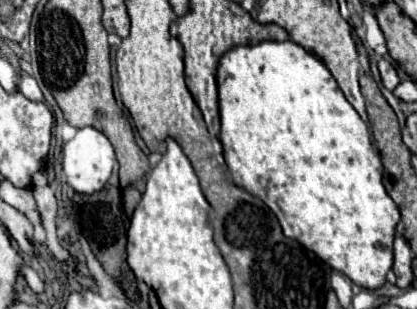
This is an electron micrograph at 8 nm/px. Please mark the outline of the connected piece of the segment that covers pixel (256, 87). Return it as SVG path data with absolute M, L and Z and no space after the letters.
M269 40L269 42L261 42L257 46L235 46L227 54L223 54L223 58L219 60L217 86L219 86L219 110L221 110L219 140L223 144L225 162L229 166L233 182L239 188L245 188L249 194L261 198L269 206L287 238L297 240L301 246L311 250L319 260L329 264L333 270L345 274L357 286L361 286L365 290L381 288L387 282L387 278L385 278L387 272L393 266L393 238L395 238L395 226L399 222L399 208L395 206L395 202L391 200L387 190L383 188L383 182L381 182L383 166L381 166L381 160L379 160L377 152L373 150L371 134L369 134L367 124L361 120L361 116L355 112L355 108L345 100L343 92L339 90L335 78L325 68L325 64L315 54L307 52L305 48L295 44L293 40L285 40L285 42Z

